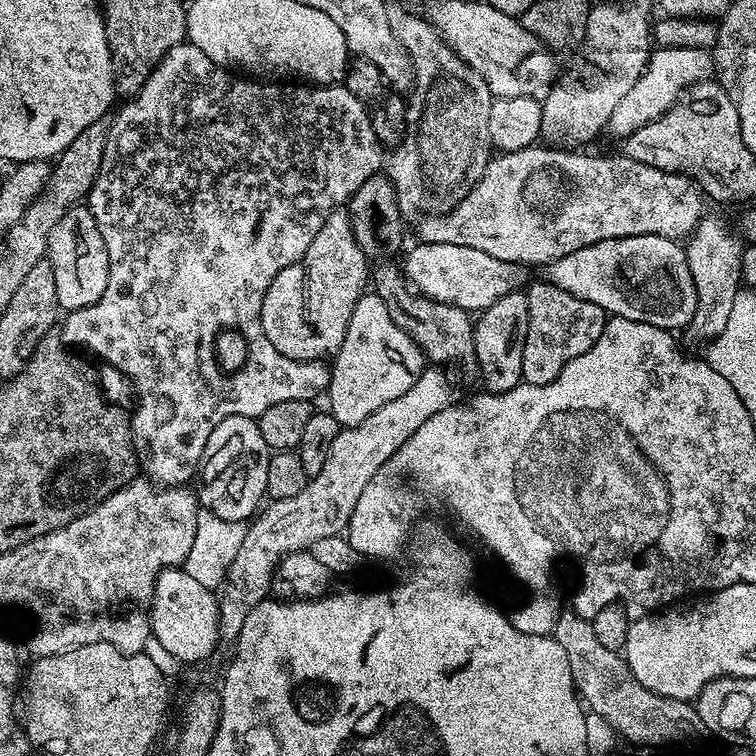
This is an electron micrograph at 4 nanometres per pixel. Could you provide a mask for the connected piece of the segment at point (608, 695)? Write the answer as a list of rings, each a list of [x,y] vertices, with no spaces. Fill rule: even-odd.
[[[571,610],[561,611],[553,625],[552,637],[566,653],[572,683],[585,707],[604,718],[621,739],[624,737],[642,746],[678,744],[686,740],[692,748],[705,739],[706,729],[695,705],[691,701],[654,694],[642,686],[624,656],[598,642],[589,619]]]

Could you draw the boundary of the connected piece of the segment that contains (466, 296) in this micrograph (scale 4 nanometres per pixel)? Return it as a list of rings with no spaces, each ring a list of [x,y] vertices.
[[[416,242],[416,245],[408,252],[408,257],[402,263],[402,271],[411,287],[421,296],[429,296],[431,300],[437,300],[443,304],[453,304],[469,314],[479,314],[488,308],[498,298],[502,298],[511,292],[521,291],[525,287],[525,269],[514,262],[502,262],[493,258],[482,250],[474,250],[474,246],[454,246],[453,244],[426,244]]]

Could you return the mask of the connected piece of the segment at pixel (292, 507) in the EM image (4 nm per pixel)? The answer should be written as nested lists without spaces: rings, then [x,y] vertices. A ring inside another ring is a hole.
[[[428,366],[424,373],[402,394],[402,398],[394,398],[394,402],[386,402],[386,406],[378,406],[370,418],[362,418],[358,426],[341,428],[338,438],[330,445],[330,455],[318,474],[310,477],[306,490],[302,494],[294,494],[294,498],[282,498],[271,501],[248,524],[246,538],[242,538],[242,546],[238,546],[238,554],[234,554],[234,562],[230,562],[224,574],[224,582],[218,588],[218,605],[220,607],[220,634],[225,641],[235,641],[246,622],[246,614],[258,606],[260,600],[269,595],[272,584],[272,573],[275,572],[281,556],[289,556],[291,552],[302,552],[311,549],[318,538],[330,538],[341,535],[350,522],[350,514],[362,490],[387,464],[389,458],[401,448],[434,414],[446,410],[453,403],[452,384],[443,367]]]

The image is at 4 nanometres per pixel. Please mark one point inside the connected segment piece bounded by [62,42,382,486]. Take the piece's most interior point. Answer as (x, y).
(211, 185)

